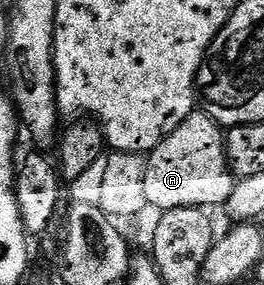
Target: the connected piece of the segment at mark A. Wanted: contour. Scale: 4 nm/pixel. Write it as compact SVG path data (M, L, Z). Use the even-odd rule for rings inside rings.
M194 113L168 135L153 151L148 152L146 161L146 201L158 212L199 207L220 208L232 195L235 176L229 170L229 159L225 156L225 136L220 123L207 114Z

